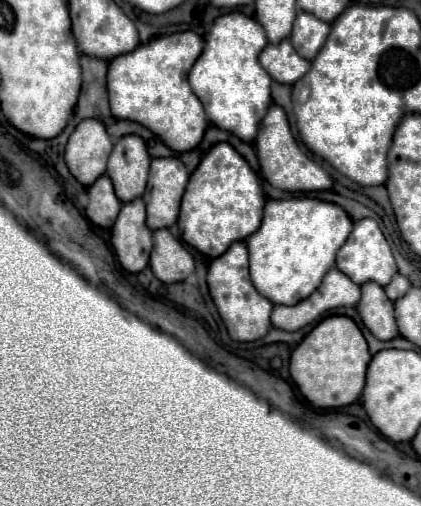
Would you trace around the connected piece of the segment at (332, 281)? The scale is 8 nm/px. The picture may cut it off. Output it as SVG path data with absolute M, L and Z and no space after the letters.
M331 268L323 284L305 300L301 300L295 306L275 306L271 312L271 322L275 328L281 328L285 332L295 332L315 320L327 310L339 308L339 306L355 306L361 298L361 288L353 284L343 272L337 268Z

